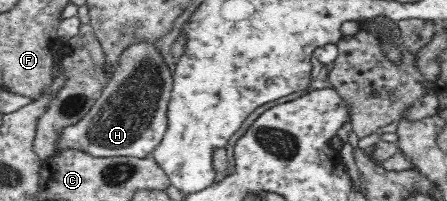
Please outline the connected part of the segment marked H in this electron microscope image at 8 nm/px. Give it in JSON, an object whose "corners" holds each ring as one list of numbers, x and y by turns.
{"corners":[[131,42,118,55,111,74,111,81,85,117,61,129,54,145,55,153,51,156,73,149,97,158,144,158,159,145,168,129,167,112,173,78,157,42]]}

